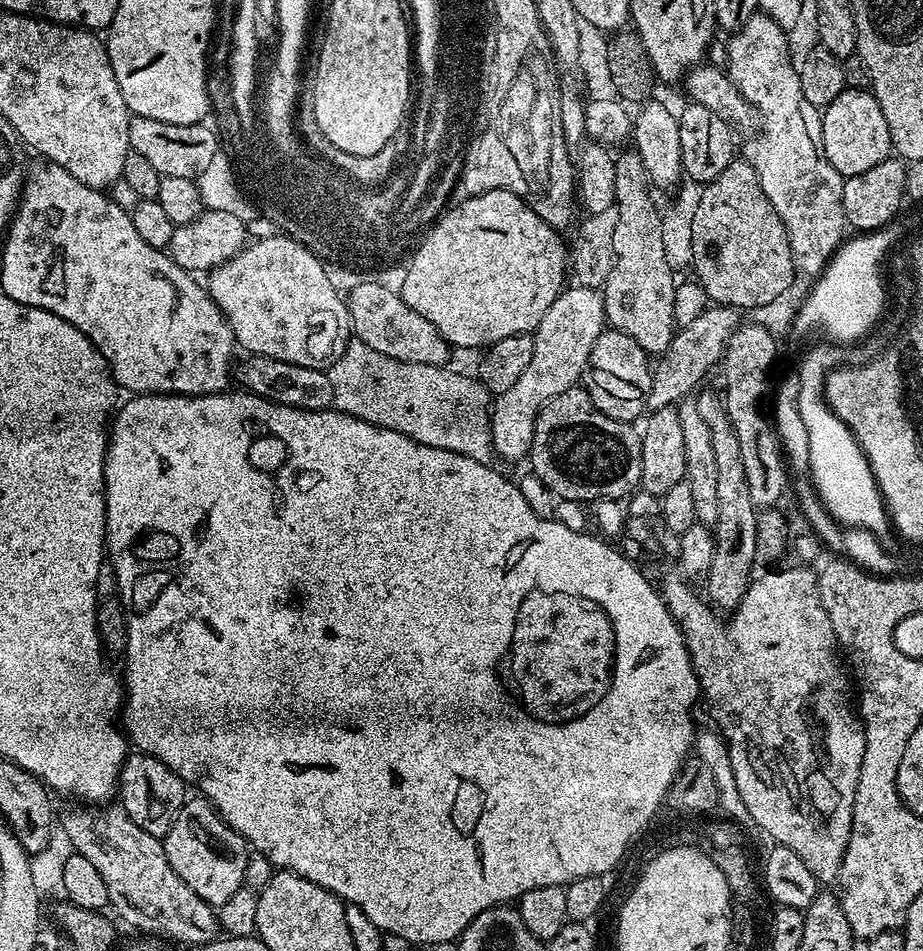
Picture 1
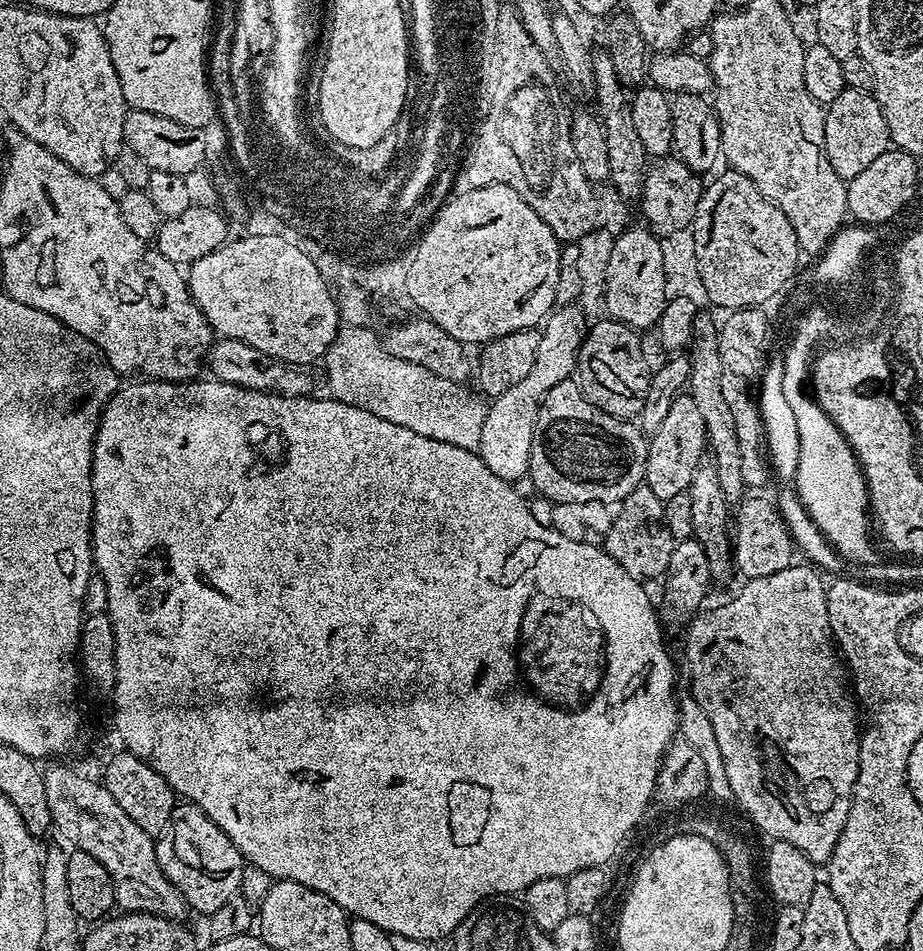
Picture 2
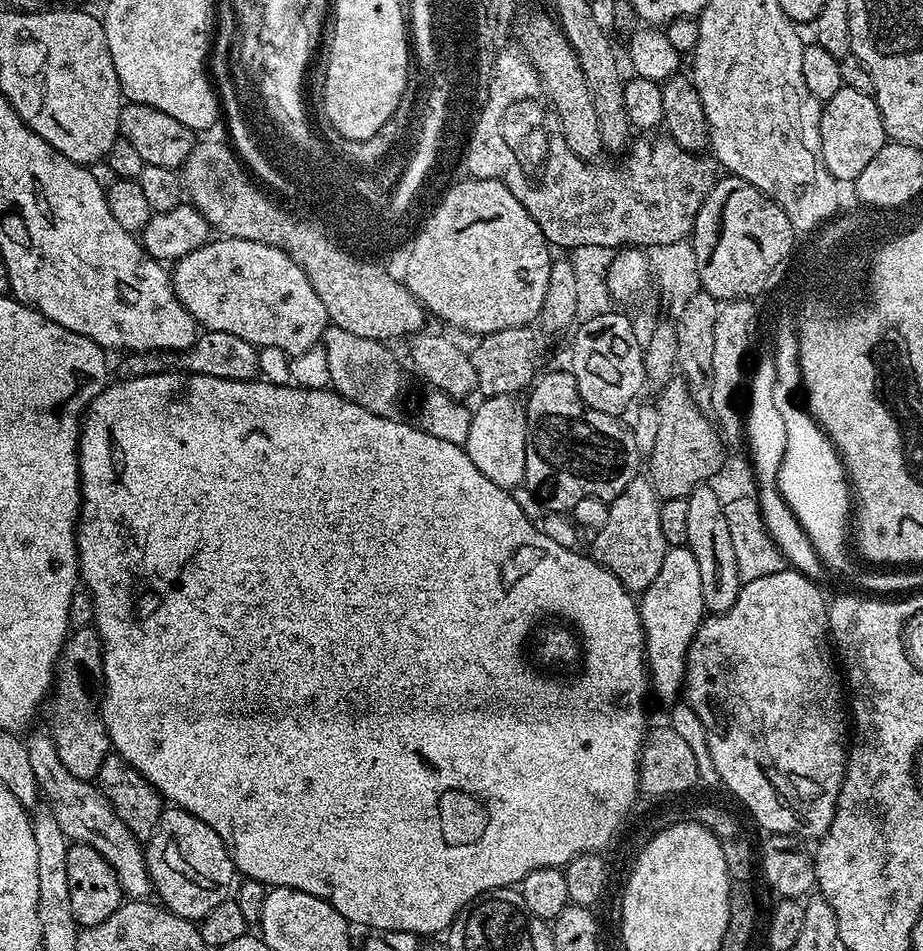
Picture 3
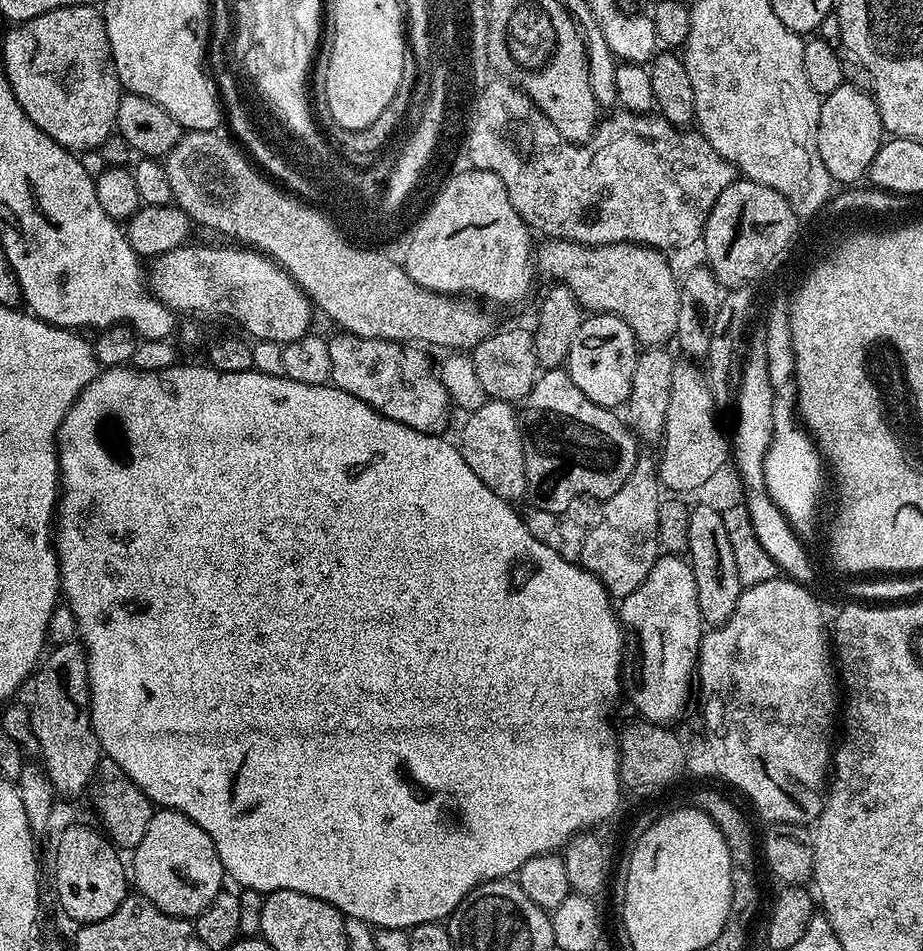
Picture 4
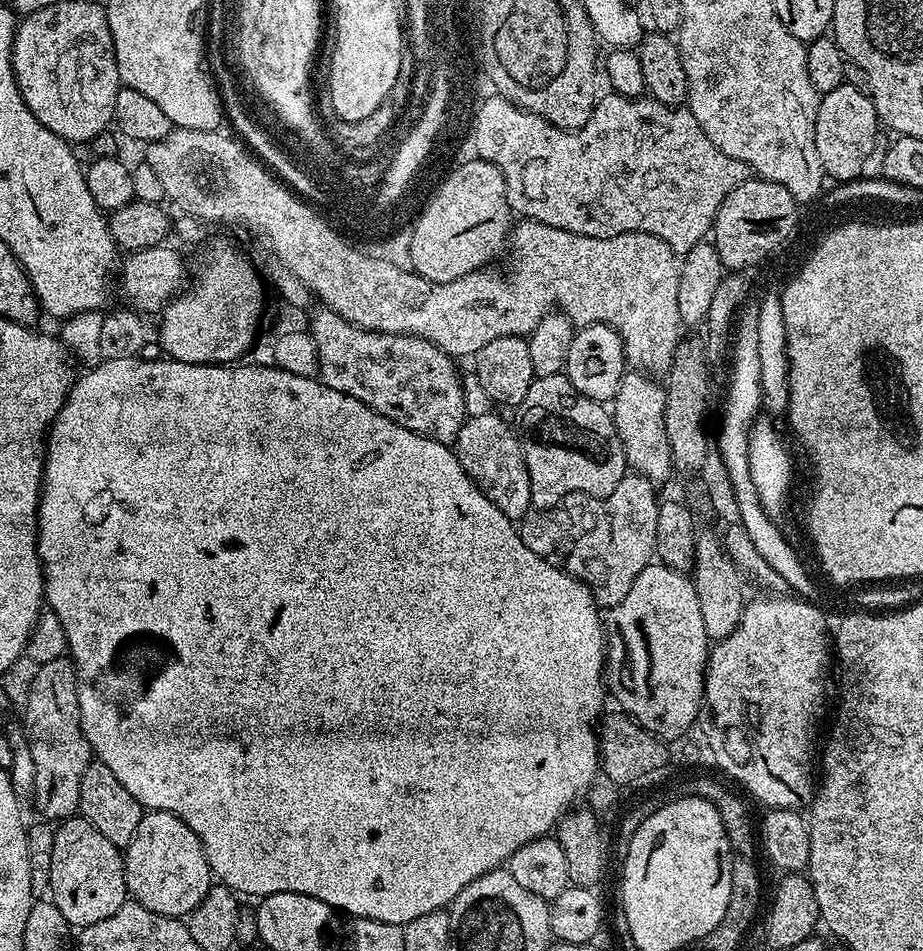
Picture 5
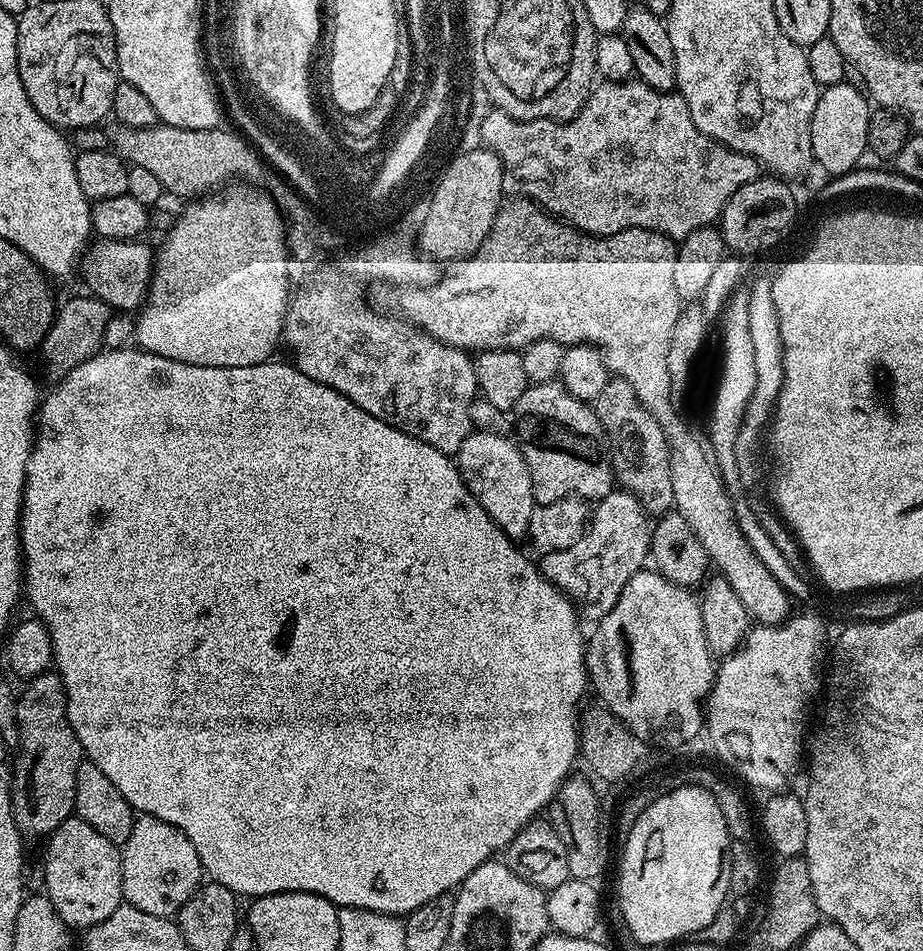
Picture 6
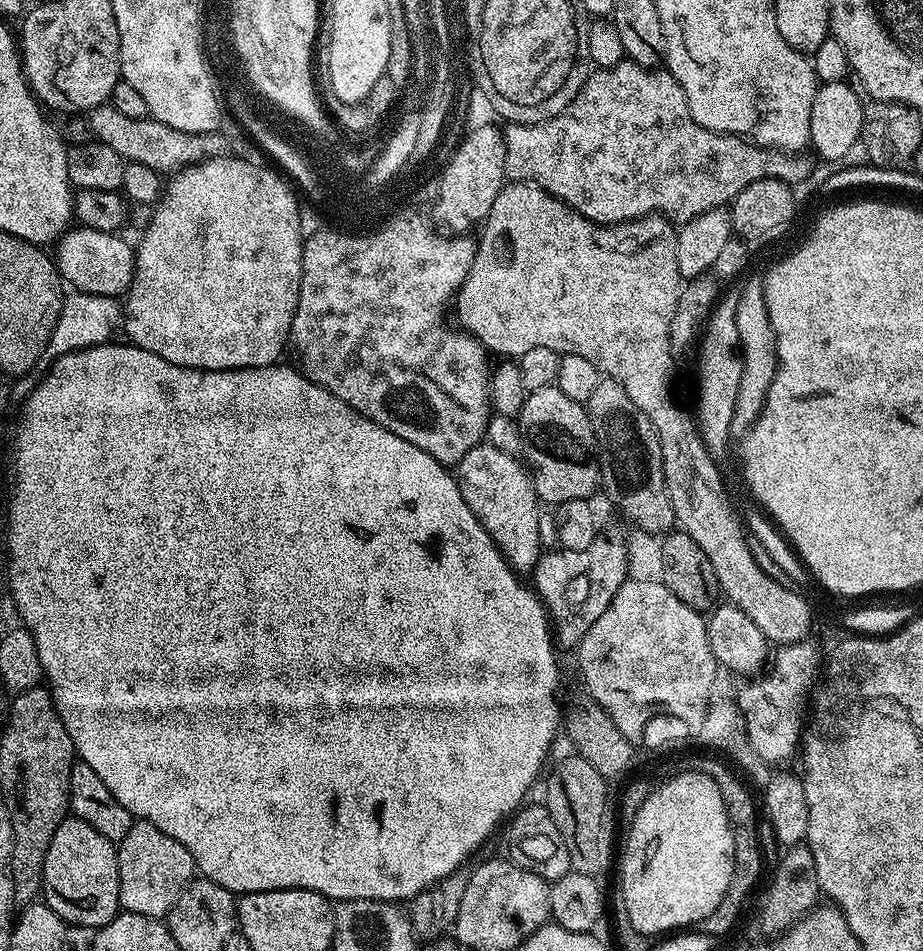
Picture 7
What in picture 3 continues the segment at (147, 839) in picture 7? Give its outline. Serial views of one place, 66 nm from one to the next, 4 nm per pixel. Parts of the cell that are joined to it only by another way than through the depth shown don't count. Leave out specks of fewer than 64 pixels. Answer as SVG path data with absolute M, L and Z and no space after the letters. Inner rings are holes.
M175 806L165 807L161 811L158 826L152 831L152 837L146 841L144 861L152 879L152 891L157 897L160 895L159 903L174 914L193 922L203 920L206 914L210 914L210 910L214 910L214 906L218 906L218 902L229 899L234 888L232 879L236 880L238 876L236 864L230 858L228 847L222 842L222 838L218 838L218 834L214 834L214 830L206 826L206 822L194 818L194 814L184 808Z

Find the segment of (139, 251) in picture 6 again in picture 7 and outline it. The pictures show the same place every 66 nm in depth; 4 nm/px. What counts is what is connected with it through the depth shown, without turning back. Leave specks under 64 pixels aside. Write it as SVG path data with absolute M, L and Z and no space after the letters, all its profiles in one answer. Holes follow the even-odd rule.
M83 226L69 227L54 245L54 259L61 280L69 289L77 292L123 297L134 278L136 254L133 245L128 245L122 237L123 235L114 232L103 232Z

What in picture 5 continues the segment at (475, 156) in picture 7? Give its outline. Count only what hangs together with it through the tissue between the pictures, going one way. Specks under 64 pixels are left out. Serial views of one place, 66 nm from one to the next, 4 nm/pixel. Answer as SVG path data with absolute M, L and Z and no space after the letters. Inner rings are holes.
M471 159L457 163L442 182L443 191L427 197L432 206L408 245L411 271L436 284L487 269L510 240L510 209L500 167L489 160Z

